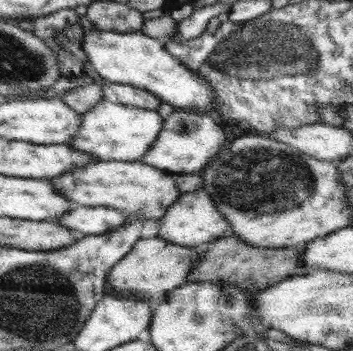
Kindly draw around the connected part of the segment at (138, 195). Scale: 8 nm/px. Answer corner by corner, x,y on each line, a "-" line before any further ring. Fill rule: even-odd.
141,160
88,162
81,168
53,177
54,191
63,195
70,203
78,206
106,206
122,210
126,215
138,214
145,220
159,221
166,209
178,200
181,193
175,186
175,178
170,172
156,169

